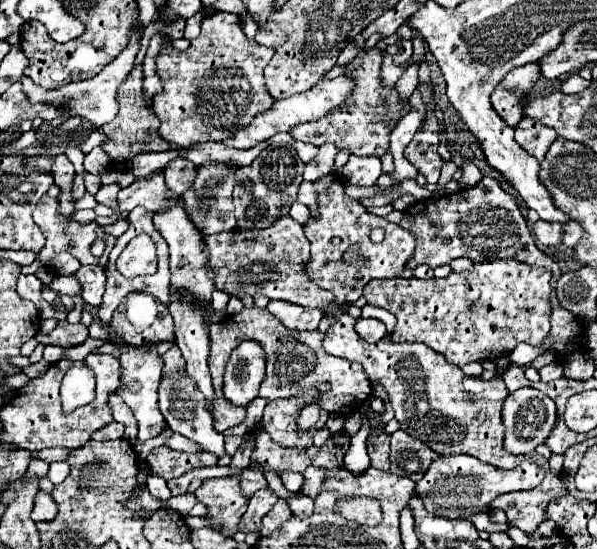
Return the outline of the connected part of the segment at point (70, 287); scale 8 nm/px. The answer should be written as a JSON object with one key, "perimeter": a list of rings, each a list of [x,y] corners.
{"perimeter":[[[57,276],[51,284],[51,290],[57,294],[67,294],[67,296],[81,296],[81,284],[77,276]]]}

